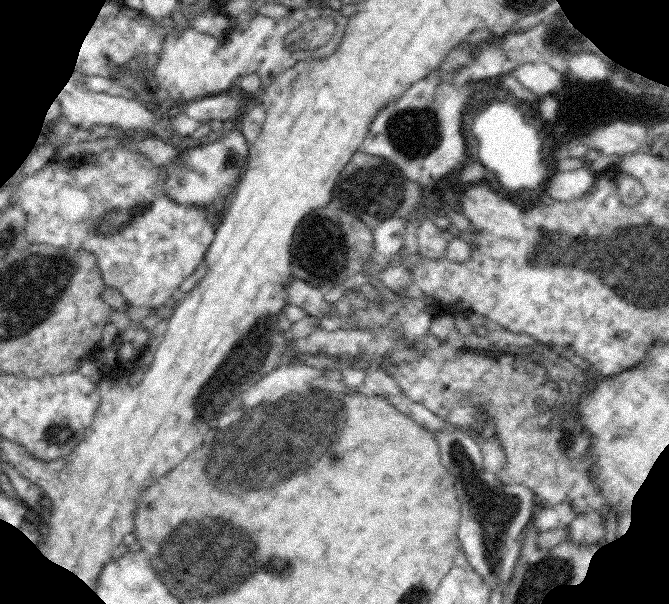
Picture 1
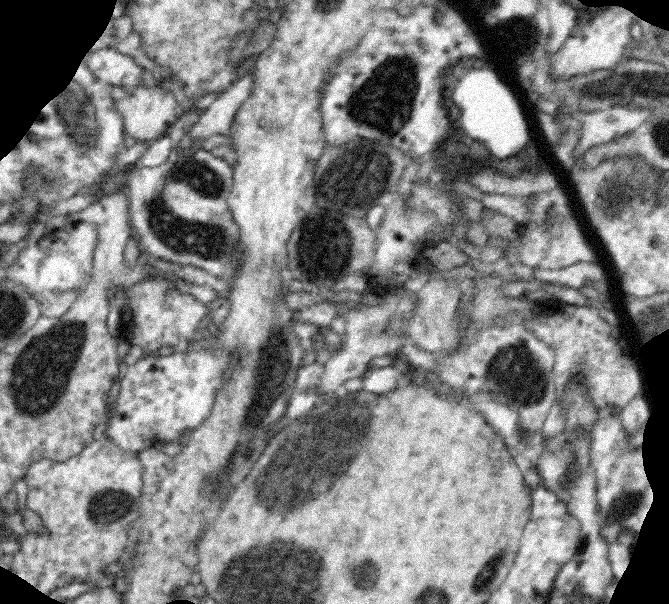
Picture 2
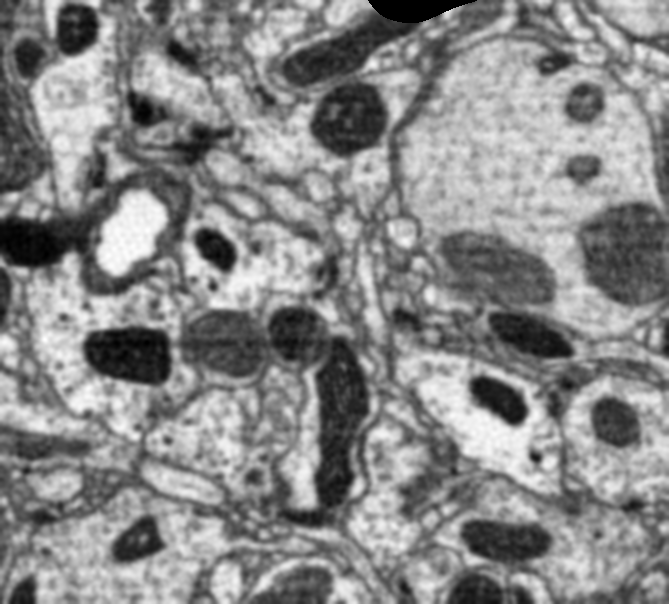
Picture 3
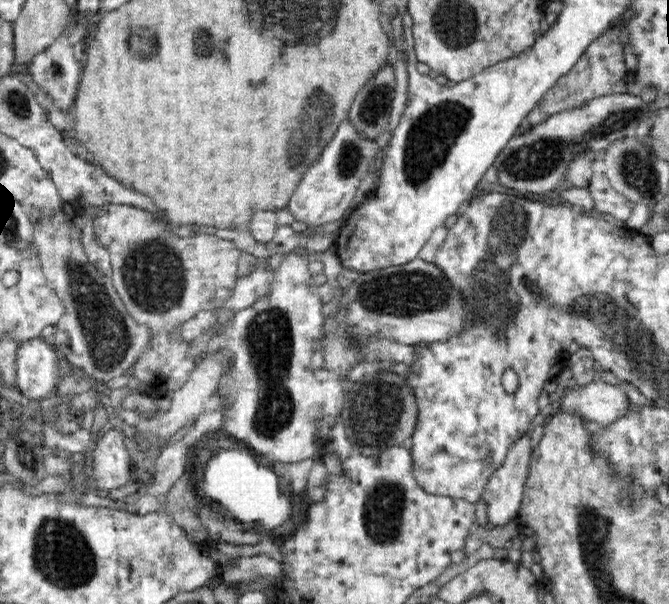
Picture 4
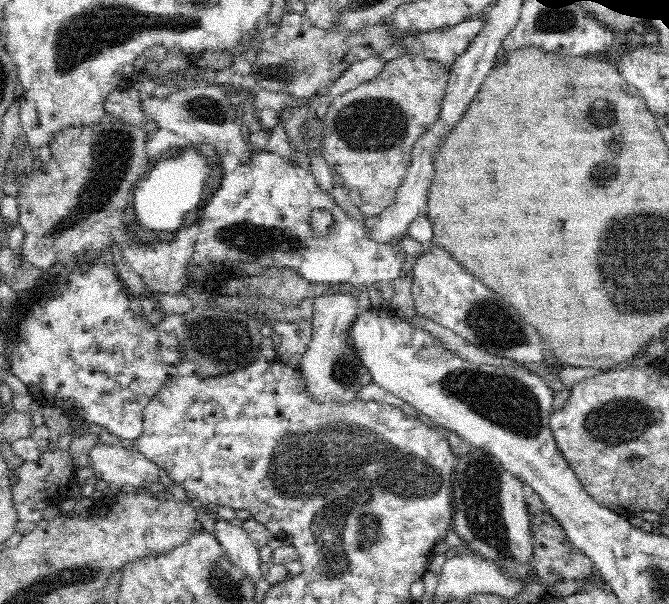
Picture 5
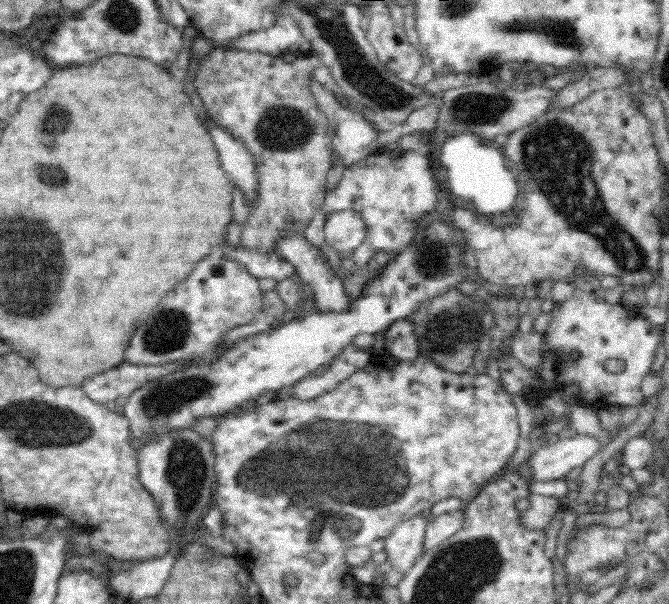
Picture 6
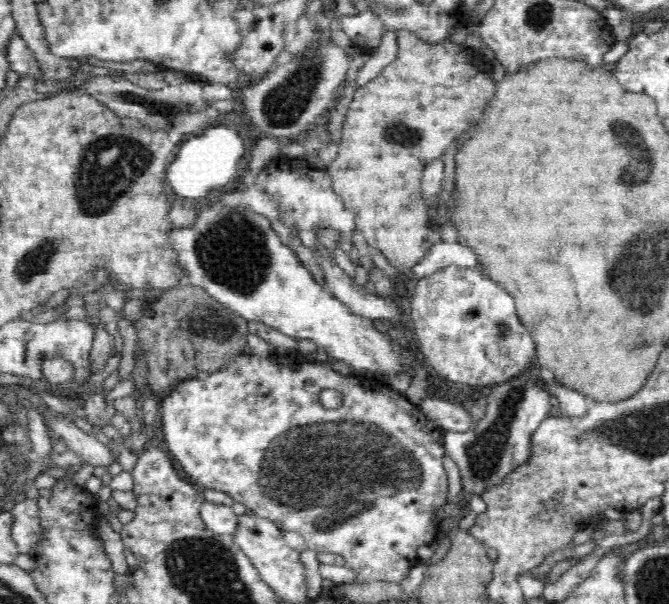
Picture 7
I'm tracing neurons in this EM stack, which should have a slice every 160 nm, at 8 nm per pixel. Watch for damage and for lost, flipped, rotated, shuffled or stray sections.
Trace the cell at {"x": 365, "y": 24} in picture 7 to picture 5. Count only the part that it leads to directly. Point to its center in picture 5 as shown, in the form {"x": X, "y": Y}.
{"x": 445, "y": 45}

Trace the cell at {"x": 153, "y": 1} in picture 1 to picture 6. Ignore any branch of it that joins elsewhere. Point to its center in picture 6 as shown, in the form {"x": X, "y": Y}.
{"x": 439, "y": 528}

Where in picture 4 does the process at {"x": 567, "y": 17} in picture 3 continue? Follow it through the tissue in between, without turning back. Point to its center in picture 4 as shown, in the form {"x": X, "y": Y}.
{"x": 57, "y": 70}

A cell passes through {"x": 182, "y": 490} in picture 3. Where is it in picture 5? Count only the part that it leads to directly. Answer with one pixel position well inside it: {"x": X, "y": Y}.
{"x": 119, "y": 466}

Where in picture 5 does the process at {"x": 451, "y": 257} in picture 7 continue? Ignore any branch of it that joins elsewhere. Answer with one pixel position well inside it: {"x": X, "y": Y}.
{"x": 262, "y": 215}

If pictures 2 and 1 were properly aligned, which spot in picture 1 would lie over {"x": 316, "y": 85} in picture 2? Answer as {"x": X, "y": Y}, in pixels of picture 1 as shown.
{"x": 358, "y": 92}

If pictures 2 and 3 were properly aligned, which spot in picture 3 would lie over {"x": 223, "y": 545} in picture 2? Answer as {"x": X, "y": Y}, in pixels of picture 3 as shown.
{"x": 605, "y": 307}

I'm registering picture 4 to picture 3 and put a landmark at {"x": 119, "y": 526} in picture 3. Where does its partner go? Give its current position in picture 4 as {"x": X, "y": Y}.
{"x": 557, "y": 519}

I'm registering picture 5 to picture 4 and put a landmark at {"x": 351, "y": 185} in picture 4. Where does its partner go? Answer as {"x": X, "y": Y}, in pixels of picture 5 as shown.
{"x": 452, "y": 318}

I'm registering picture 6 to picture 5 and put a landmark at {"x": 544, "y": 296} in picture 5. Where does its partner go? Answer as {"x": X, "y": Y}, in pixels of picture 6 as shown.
{"x": 124, "y": 296}

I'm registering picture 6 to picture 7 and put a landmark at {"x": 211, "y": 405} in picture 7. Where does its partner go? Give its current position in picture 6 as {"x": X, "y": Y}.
{"x": 457, "y": 405}

